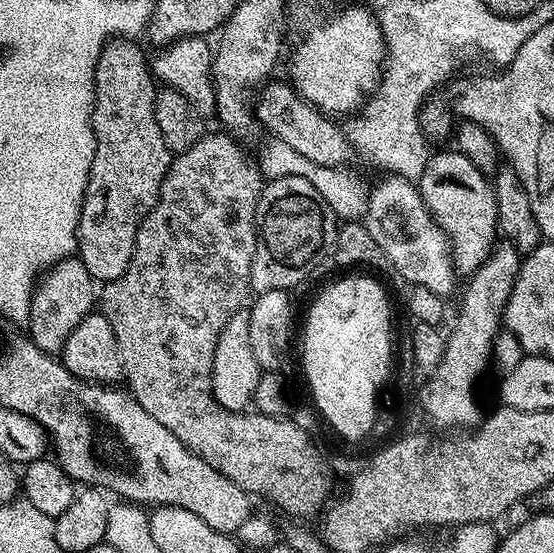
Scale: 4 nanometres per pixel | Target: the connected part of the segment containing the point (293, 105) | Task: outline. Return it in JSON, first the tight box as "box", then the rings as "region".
{"box":[260,83,348,168],"region":[[[291,83],[272,84],[264,92],[264,101],[260,104],[260,120],[269,128],[271,135],[275,139],[284,136],[282,142],[288,140],[286,146],[290,150],[300,148],[298,154],[304,152],[302,158],[309,158],[310,162],[316,163],[318,160],[324,160],[322,166],[326,168],[336,167],[332,160],[339,160],[342,164],[348,160],[344,154],[344,145],[347,139],[343,131],[340,132],[331,124],[329,117],[320,109],[315,108],[308,100],[301,98],[300,93],[296,91]]]}

